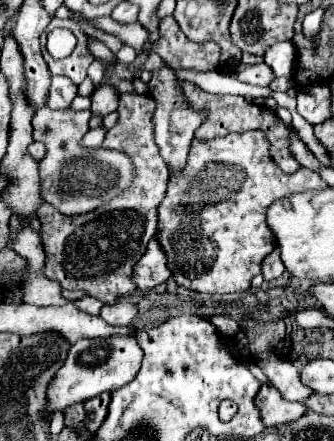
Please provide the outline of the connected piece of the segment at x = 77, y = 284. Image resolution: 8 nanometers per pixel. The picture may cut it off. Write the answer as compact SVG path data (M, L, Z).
M120 94L118 122L106 132L106 140L102 142L102 148L126 152L130 156L136 166L134 178L140 178L140 184L130 186L130 190L126 188L120 196L88 214L72 218L62 216L62 212L46 202L38 210L46 252L44 276L60 282L66 290L84 290L104 304L112 304L118 296L136 290L132 270L156 232L158 205L165 197L170 174L158 146L154 144L150 128L154 106L150 94Z

